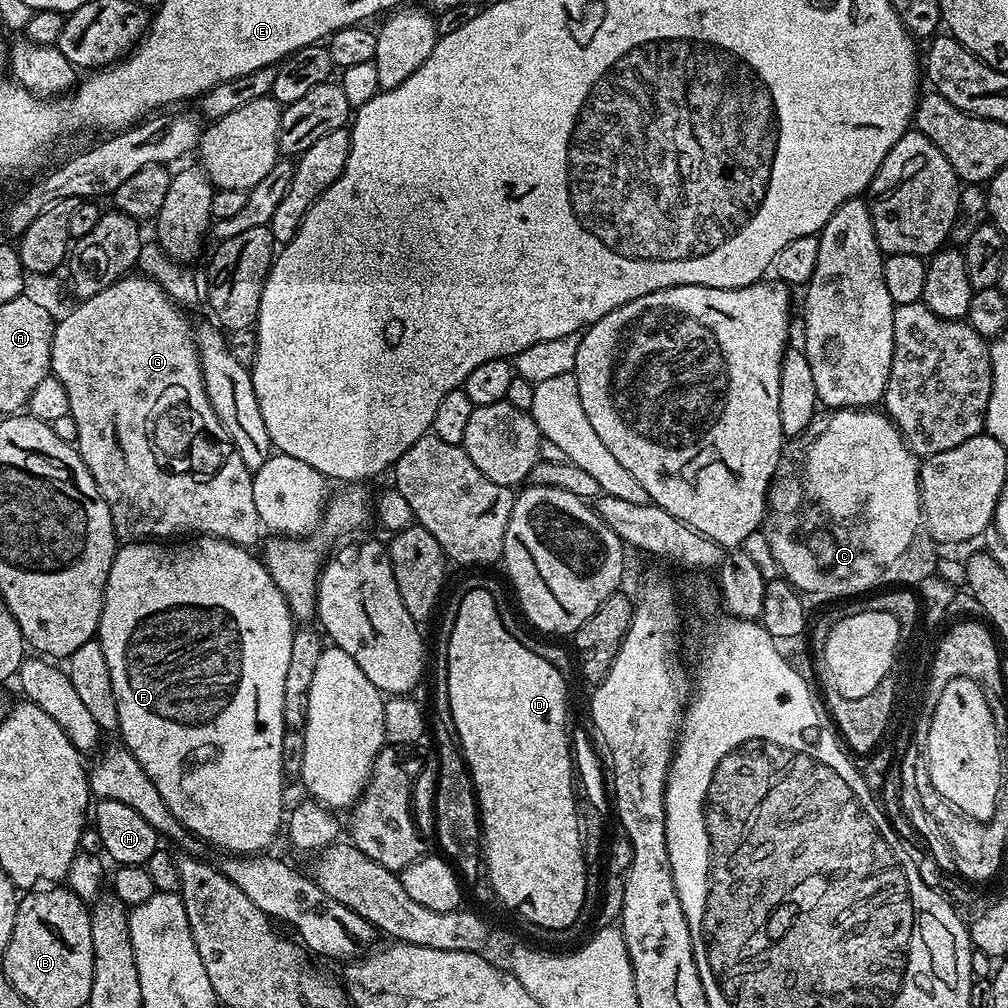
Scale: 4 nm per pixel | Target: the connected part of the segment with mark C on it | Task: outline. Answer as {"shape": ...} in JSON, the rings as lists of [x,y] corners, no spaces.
{"shape":[[[838,408],[817,411],[810,426],[785,443],[768,487],[768,507],[764,510],[762,530],[766,534],[766,542],[770,542],[770,554],[774,554],[774,562],[780,567],[780,576],[789,580],[800,594],[811,594],[812,600],[818,600],[822,606],[845,598],[856,598],[873,590],[884,590],[889,586],[916,586],[936,571],[938,548],[928,527],[924,525],[924,511],[920,505],[920,464],[896,425],[880,410]]]}

